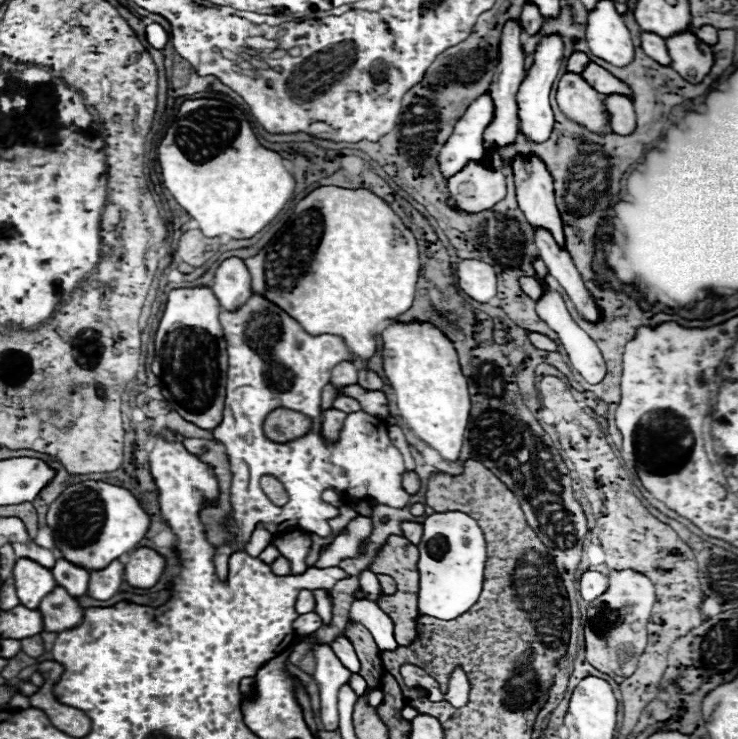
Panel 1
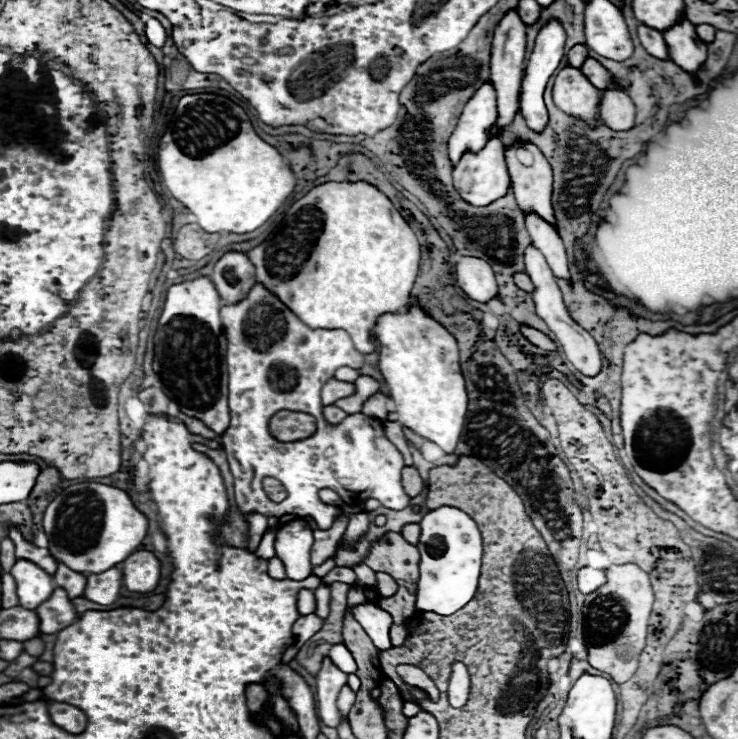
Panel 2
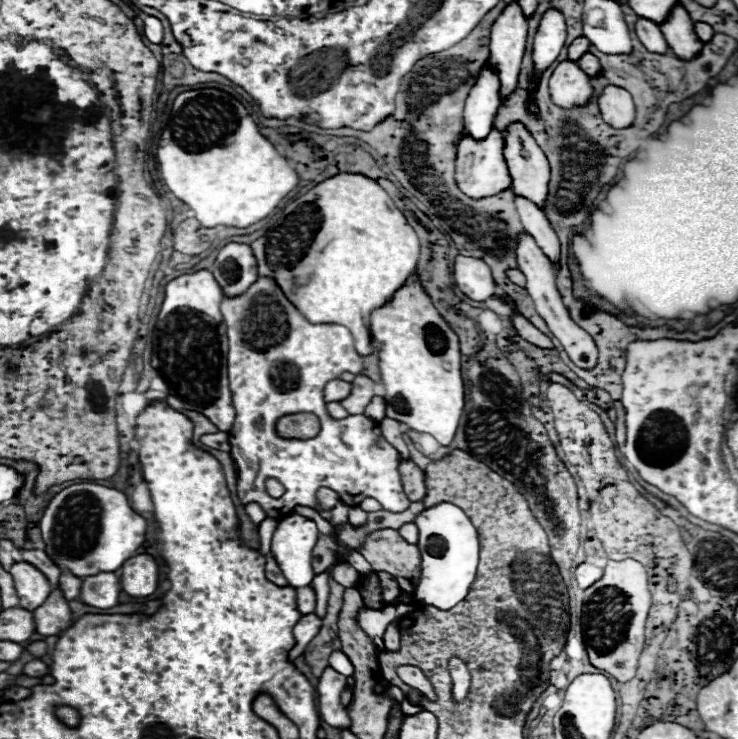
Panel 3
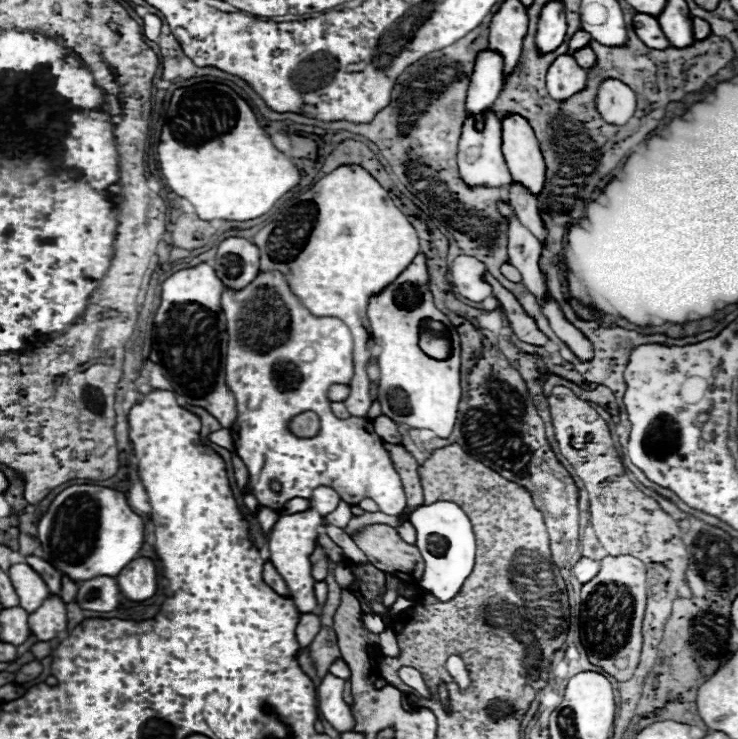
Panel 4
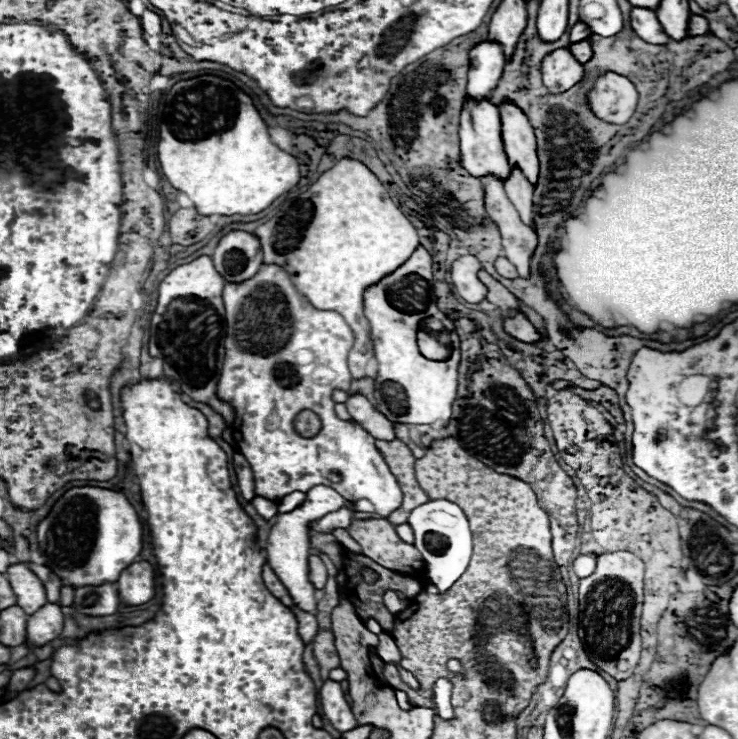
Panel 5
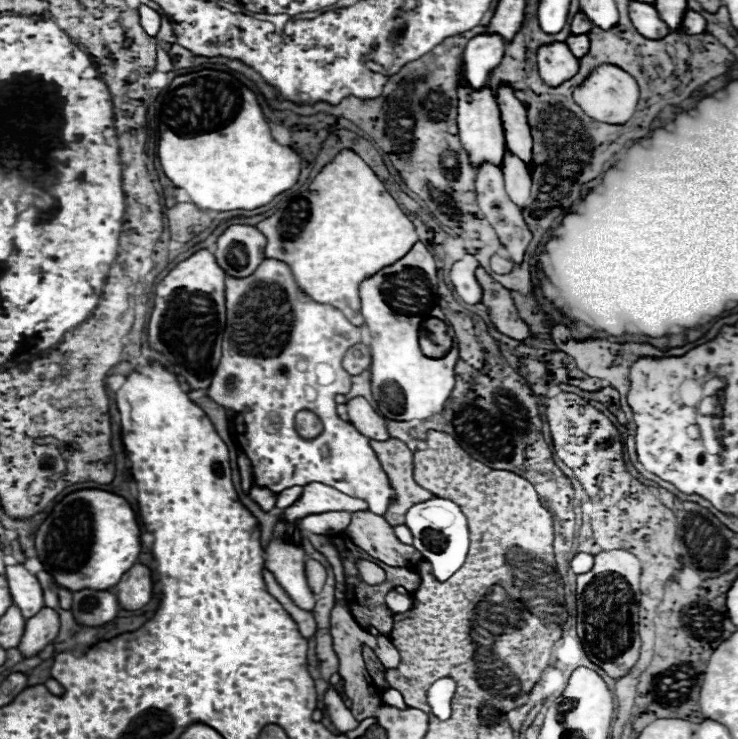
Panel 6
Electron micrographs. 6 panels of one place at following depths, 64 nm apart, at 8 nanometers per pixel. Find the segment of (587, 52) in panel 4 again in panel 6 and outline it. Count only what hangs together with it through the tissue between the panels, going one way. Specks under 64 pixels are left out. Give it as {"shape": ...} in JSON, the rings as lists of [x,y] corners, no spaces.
{"shape":[[[570,34],[566,38],[566,44],[568,48],[572,50],[572,54],[576,58],[582,58],[586,52],[588,52],[588,46],[590,46],[590,40],[588,40],[588,34]]]}

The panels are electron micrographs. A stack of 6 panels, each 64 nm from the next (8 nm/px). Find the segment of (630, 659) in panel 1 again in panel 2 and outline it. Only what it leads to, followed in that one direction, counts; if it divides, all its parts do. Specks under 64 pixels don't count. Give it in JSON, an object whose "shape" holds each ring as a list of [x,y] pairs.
{"shape":[[[630,562],[612,564],[606,576],[602,570],[584,566],[578,570],[578,590],[588,594],[584,604],[584,638],[590,666],[610,674],[618,684],[630,680],[638,668],[638,656],[646,646],[646,626],[654,604],[654,590],[648,574],[638,564]]]}

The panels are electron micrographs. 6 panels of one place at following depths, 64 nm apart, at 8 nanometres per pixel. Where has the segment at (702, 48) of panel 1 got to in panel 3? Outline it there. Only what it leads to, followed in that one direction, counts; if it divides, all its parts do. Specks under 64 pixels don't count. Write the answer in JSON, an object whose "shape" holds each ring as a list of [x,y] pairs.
{"shape":[[[676,4],[672,8],[672,12],[660,24],[660,28],[662,28],[662,34],[668,42],[668,48],[678,58],[690,60],[700,52],[702,42],[698,40],[698,36],[694,32],[694,22],[692,22],[692,18],[688,16],[688,12],[684,10],[682,4]]]}

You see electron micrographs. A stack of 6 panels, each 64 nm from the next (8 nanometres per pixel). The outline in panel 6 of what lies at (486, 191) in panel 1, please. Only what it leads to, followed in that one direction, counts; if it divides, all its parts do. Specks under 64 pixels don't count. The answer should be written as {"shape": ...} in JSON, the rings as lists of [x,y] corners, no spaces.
{"shape":[[[468,82],[458,86],[458,118],[456,120],[458,120],[458,136],[460,136],[462,148],[468,152],[472,166],[476,168],[476,164],[482,160],[488,160],[494,166],[500,166],[504,156],[504,128],[502,128],[496,98],[488,84],[480,90],[472,90]]]}

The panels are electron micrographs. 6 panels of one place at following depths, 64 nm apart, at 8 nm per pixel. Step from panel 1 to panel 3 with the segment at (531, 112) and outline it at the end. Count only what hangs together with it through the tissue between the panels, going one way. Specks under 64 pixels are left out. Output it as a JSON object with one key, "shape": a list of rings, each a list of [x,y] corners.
{"shape":[[[556,8],[546,10],[534,36],[532,60],[536,64],[536,74],[542,74],[542,70],[546,70],[556,60],[564,42],[566,42],[564,14],[560,14],[560,10]]]}

